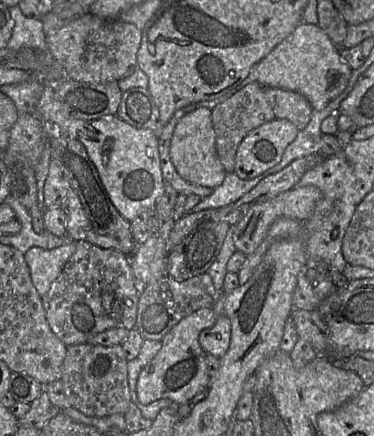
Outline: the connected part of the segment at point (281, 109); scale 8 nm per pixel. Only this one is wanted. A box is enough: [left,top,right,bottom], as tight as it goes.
[264,87,313,130]

